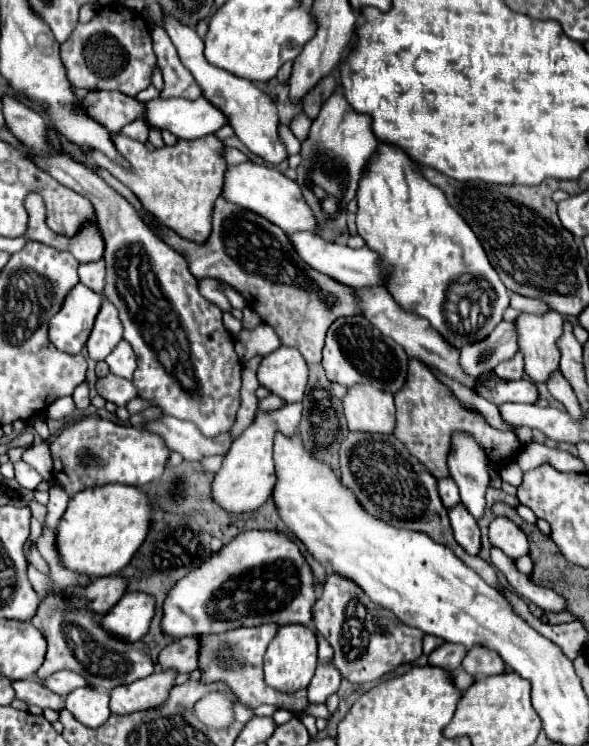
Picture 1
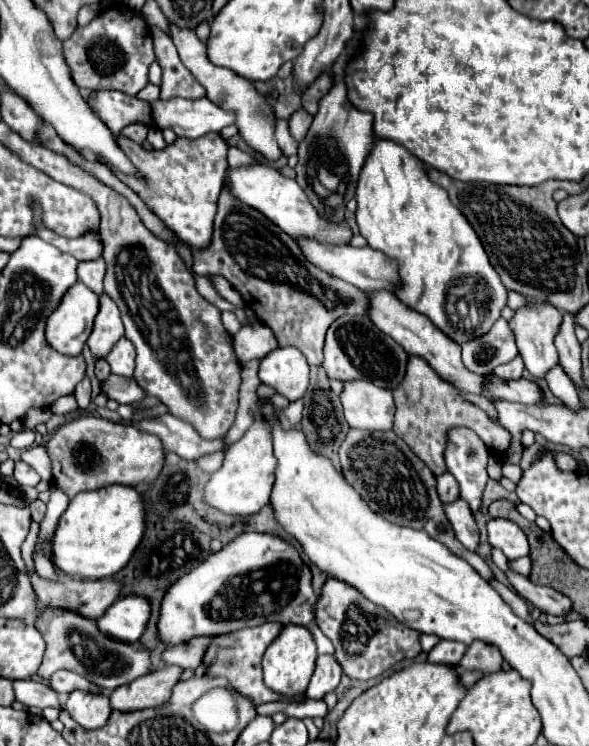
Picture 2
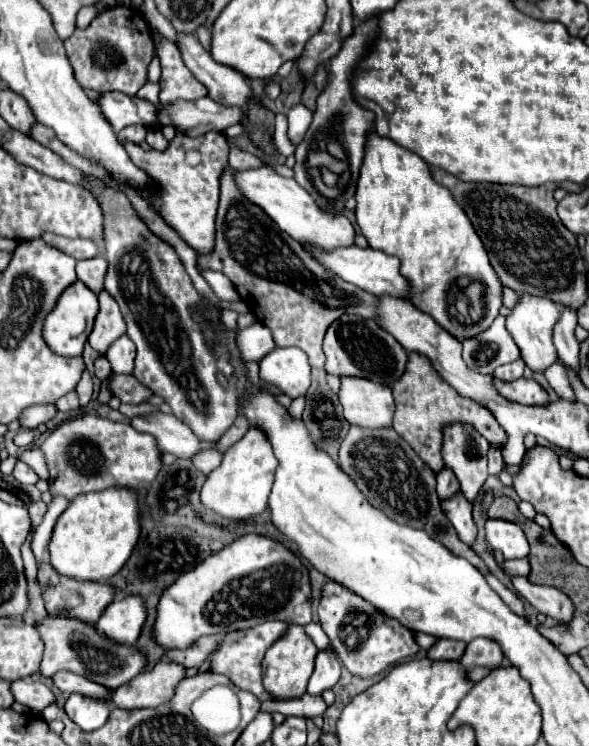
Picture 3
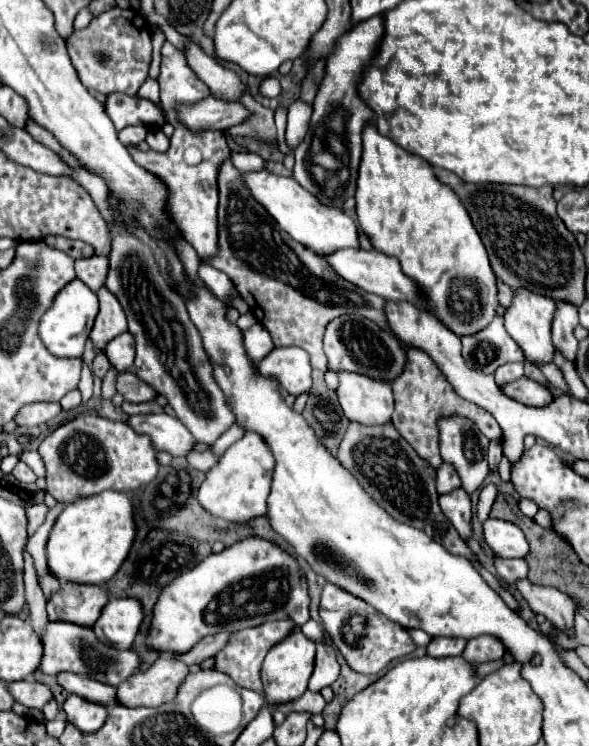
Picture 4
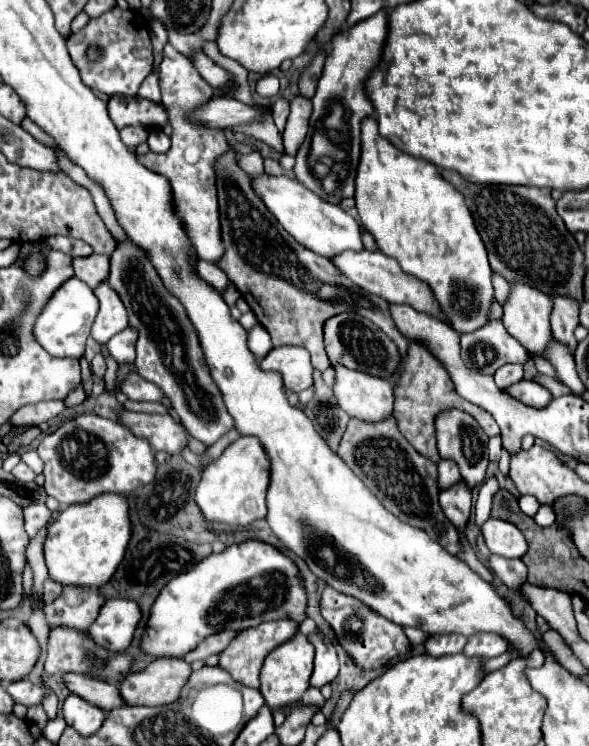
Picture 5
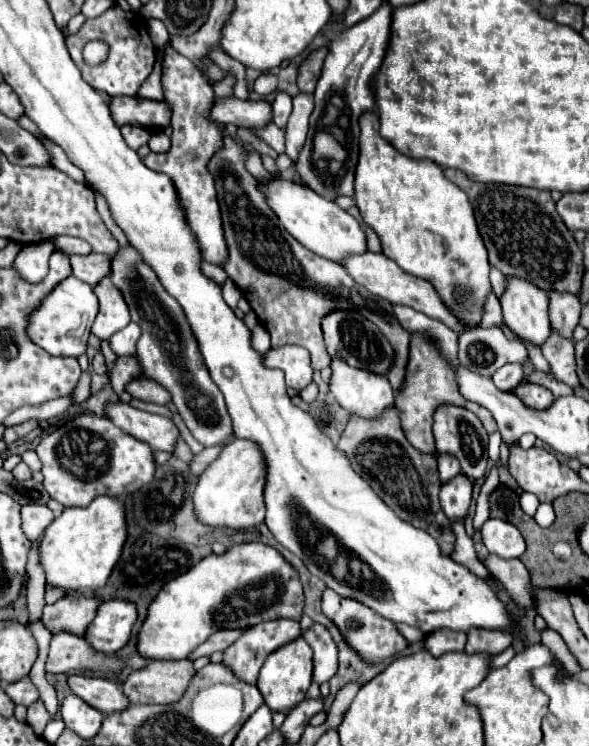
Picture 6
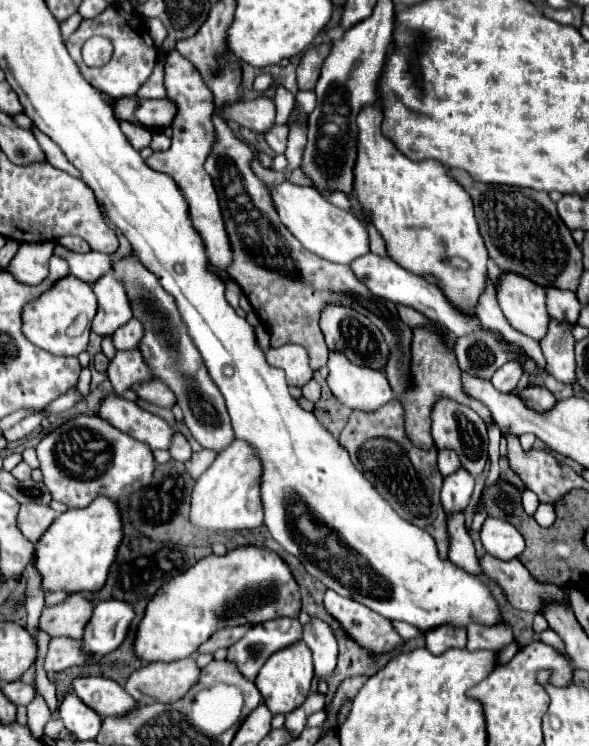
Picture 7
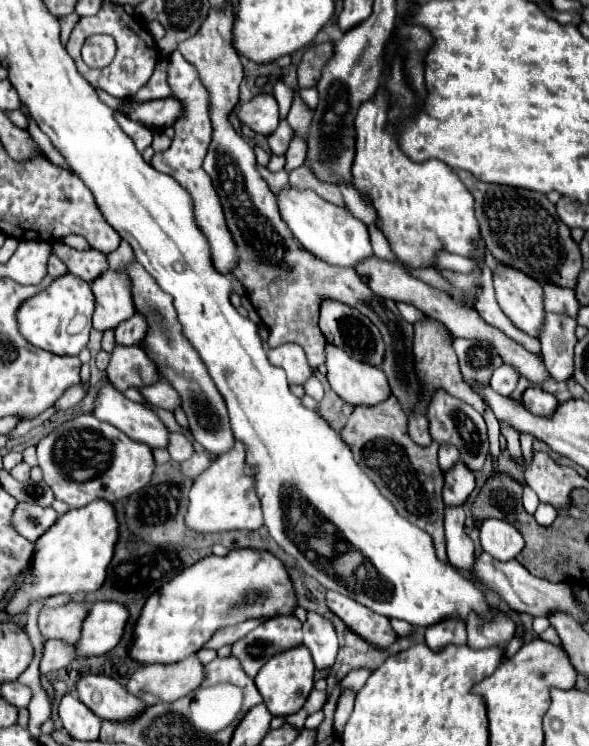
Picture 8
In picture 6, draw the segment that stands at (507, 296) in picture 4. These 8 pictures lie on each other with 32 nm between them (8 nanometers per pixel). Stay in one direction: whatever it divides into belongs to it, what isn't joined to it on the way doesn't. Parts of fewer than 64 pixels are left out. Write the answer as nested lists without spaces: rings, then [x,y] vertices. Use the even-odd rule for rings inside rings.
[[[490,266],[489,278],[491,281],[492,290],[494,290],[490,294],[494,294],[494,296],[500,300],[500,297],[506,288],[505,277],[500,271],[498,271],[497,268]]]

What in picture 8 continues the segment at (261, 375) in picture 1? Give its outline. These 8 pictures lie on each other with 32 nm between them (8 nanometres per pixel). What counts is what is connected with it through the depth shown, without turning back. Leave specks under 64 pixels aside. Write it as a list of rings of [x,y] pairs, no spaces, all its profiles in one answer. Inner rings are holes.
[[[284,344],[280,348],[268,350],[268,360],[274,366],[286,370],[288,384],[304,384],[314,372],[306,360],[304,350],[296,344]]]

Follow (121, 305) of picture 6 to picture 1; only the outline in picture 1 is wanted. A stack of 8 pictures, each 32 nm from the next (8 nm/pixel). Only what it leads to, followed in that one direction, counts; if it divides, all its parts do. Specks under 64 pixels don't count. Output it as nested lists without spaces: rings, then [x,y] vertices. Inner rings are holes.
[[[104,298],[102,308],[96,316],[96,324],[92,328],[92,334],[86,342],[86,350],[88,356],[96,362],[104,360],[112,348],[116,348],[116,344],[122,340],[122,324],[118,318],[116,308]]]

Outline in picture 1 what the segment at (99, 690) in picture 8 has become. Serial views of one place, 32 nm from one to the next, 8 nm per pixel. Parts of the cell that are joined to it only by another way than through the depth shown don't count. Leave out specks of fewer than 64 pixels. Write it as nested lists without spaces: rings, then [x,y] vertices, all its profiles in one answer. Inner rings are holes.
[[[60,670],[60,672],[54,672],[52,676],[48,676],[46,680],[40,682],[44,688],[48,688],[50,692],[56,692],[60,696],[66,696],[68,692],[72,692],[74,688],[80,688],[80,686],[88,686],[88,682],[76,674],[76,672],[70,672],[70,670]]]

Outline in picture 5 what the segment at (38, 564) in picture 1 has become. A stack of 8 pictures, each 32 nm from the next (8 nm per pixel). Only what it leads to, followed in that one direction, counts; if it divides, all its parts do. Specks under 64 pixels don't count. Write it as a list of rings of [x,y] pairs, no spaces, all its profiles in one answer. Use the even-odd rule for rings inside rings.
[[[47,578],[43,585],[43,600],[45,604],[52,603],[61,593],[62,586],[50,578]]]

